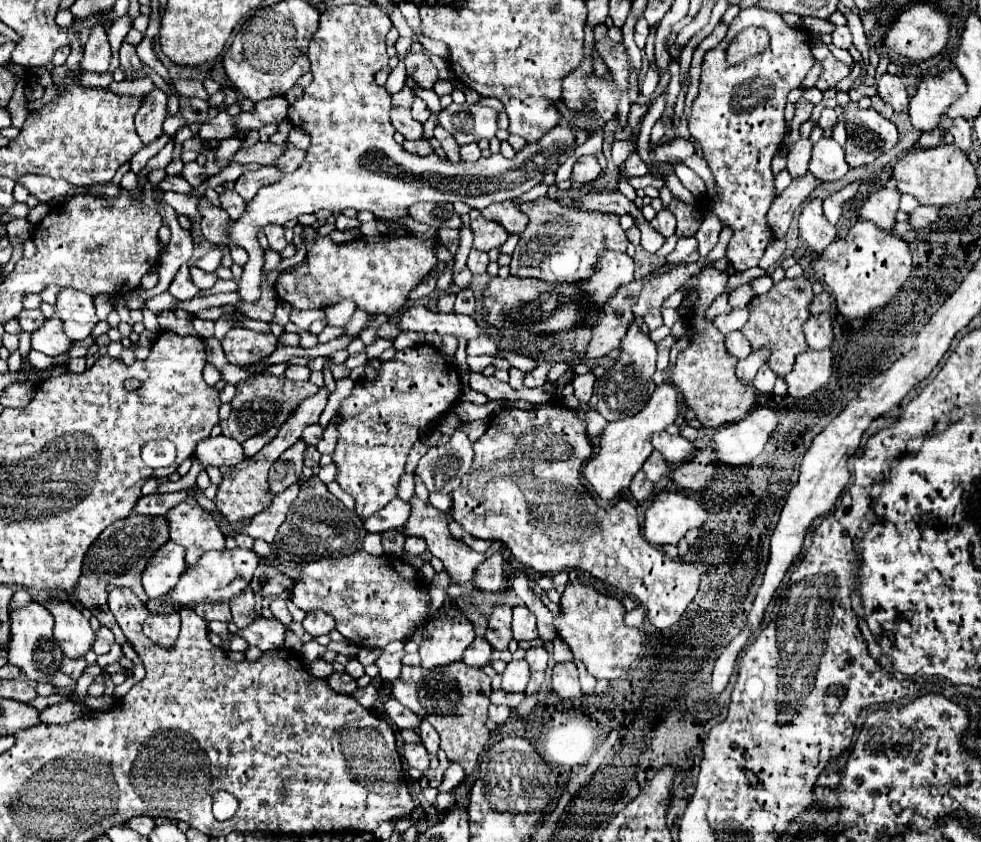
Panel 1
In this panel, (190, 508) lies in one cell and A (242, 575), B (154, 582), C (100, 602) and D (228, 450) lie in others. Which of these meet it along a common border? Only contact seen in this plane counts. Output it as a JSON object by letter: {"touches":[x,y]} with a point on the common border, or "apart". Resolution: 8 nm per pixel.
{"A":{"touches":[204,554]},"B":{"touches":[182,547]},"C":{"touches":[169,527]},"D":"apart"}

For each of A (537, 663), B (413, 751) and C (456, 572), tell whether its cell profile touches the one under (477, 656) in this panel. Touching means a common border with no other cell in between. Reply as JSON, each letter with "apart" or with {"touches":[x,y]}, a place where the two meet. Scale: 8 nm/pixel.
{"A":"apart","B":"apart","C":"apart"}

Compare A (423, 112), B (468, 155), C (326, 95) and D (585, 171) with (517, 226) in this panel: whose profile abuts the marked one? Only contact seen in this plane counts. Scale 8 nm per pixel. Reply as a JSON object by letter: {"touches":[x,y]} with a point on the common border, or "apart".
{"A":"apart","B":"apart","C":{"touches":[496,201]},"D":"apart"}

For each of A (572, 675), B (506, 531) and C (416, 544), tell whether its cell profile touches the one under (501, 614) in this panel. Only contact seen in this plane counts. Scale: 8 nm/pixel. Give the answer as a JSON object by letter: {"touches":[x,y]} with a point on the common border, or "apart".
{"A":"apart","B":"apart","C":"apart"}

